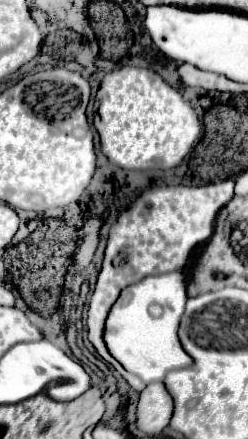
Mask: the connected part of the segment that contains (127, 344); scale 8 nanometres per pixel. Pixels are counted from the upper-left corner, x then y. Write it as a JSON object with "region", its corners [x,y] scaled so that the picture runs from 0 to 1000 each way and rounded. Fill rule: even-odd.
{"region":[[[746,610],[681,624],[593,629],[569,642],[512,651],[448,697],[440,724],[423,729],[415,770],[440,806],[520,852],[560,856],[585,875],[657,866],[681,843],[770,834],[770,815],[730,793],[730,779],[714,770],[746,683]]]}

